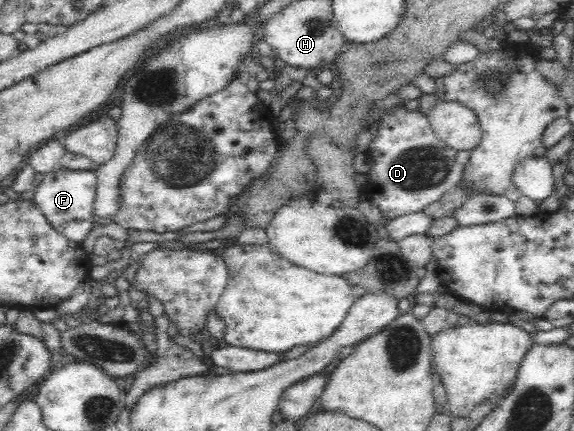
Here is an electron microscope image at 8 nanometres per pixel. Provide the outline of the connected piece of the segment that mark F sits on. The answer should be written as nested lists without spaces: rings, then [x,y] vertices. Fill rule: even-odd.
[[[62,166],[44,174],[41,183],[36,186],[33,201],[57,232],[81,243],[99,223],[94,214],[97,181],[95,170],[69,170]]]

